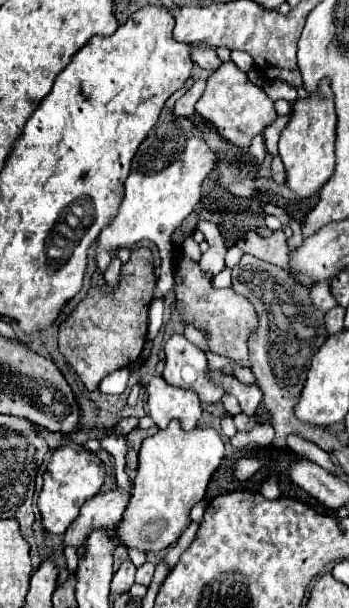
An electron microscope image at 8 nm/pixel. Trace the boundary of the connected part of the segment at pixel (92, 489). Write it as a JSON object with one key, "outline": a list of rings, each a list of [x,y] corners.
{"outline":[[[67,442],[65,446],[57,448],[51,456],[47,472],[43,474],[43,490],[39,494],[39,512],[45,530],[51,534],[65,534],[65,530],[79,516],[83,502],[99,494],[103,480],[105,480],[105,466],[91,450],[77,446],[75,442]]]}

